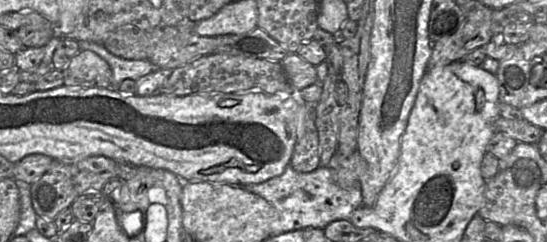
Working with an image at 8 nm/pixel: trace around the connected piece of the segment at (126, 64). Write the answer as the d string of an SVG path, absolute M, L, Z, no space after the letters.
M78 41L81 50L90 50L103 58L113 72L112 88L117 89L125 79L138 80L161 68L149 60L129 60L111 54L103 44L90 41Z

